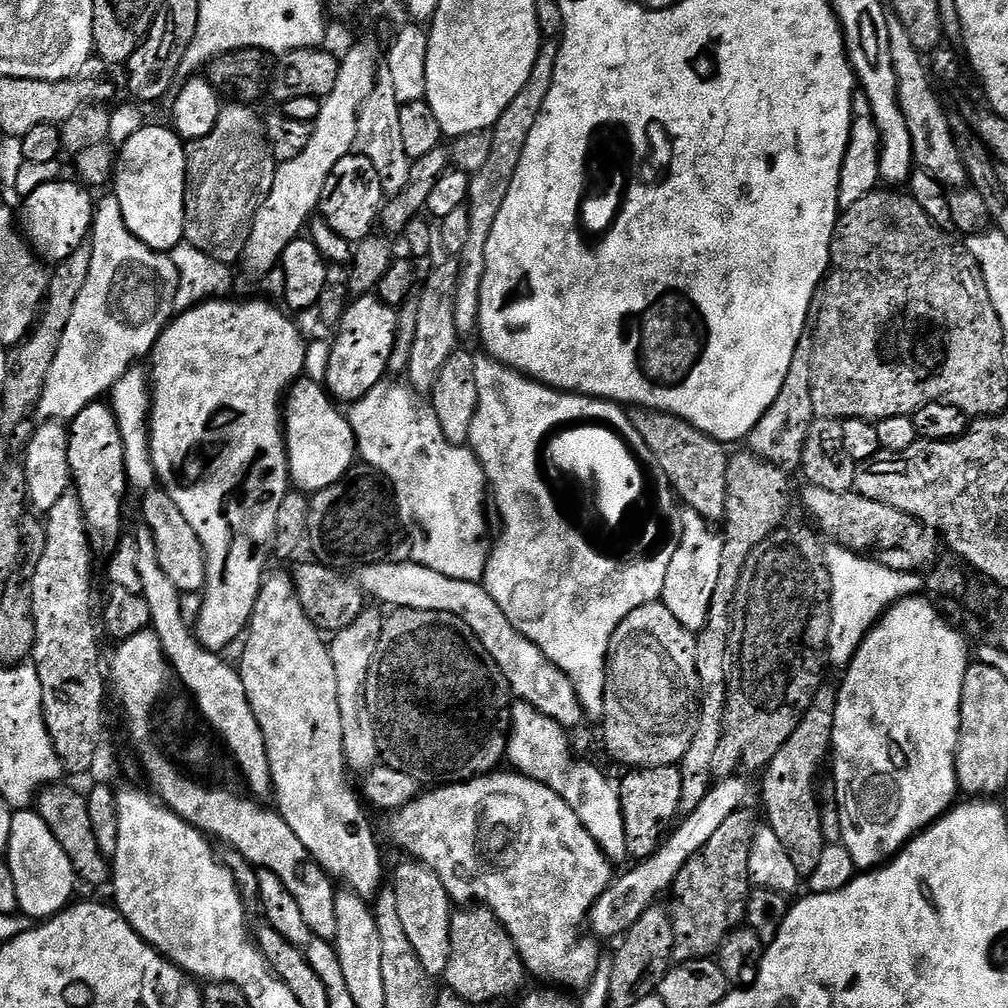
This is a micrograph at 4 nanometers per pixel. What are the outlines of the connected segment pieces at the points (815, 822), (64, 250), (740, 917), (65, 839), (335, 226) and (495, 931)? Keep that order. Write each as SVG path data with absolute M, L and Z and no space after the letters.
M821 684L802 722L798 722L798 730L794 730L794 734L786 738L782 750L774 754L774 758L762 772L764 808L768 811L767 827L778 834L778 842L786 846L790 862L794 862L794 870L798 870L802 878L814 874L826 843L820 821L822 804L819 799L816 801L816 775L820 772L820 763L829 759L834 734L837 689L833 685L831 688L830 684Z
M59 178L49 184L38 186L29 196L23 197L24 220L22 216L22 232L33 252L40 257L41 261L59 262L70 258L74 250L78 250L89 239L92 230L92 213L94 211L94 196L83 183L71 184L66 178Z
M747 810L732 812L730 818L718 826L710 842L706 842L706 846L691 856L686 866L682 866L670 889L674 930L673 961L709 959L713 954L719 953L720 943L745 923L744 911L750 891L748 852L752 848L753 835L751 814Z
M64 782L49 784L35 797L34 810L50 826L50 834L58 838L58 846L66 850L66 858L70 858L70 866L74 866L77 877L88 884L107 885L110 880L110 860L98 846L98 838L94 838L94 826L90 822L88 798L83 791L75 792L67 788Z
M351 152L334 166L329 178L326 178L318 210L321 219L328 222L332 230L347 241L357 244L375 231L374 226L377 225L385 198L386 193L374 162L360 153Z
M464 906L453 911L450 922L450 962L443 983L462 994L469 1005L488 1004L516 992L524 984L526 969L508 931L493 912L483 906Z

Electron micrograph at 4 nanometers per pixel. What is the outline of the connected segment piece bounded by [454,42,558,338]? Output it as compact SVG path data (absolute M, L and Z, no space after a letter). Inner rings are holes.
M544 42L540 45L540 53L534 62L534 70L530 70L530 78L526 78L526 86L518 90L514 102L502 110L502 118L498 118L495 128L491 129L492 145L490 158L486 166L472 176L472 185L466 205L470 214L470 238L466 242L466 250L459 256L460 273L456 283L454 298L454 326L461 338L477 331L480 322L480 291L482 278L486 274L486 242L490 242L490 230L494 230L494 218L498 218L498 210L502 210L502 202L506 202L506 190L510 190L510 182L514 182L514 170L518 170L518 162L522 162L522 150L526 150L526 138L530 138L530 129L538 122L538 114L542 114L542 102L546 94L550 94L550 82L554 78L557 45Z

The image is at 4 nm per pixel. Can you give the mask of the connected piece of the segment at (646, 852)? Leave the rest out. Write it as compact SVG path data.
M676 766L638 768L627 774L629 776L618 784L622 802L622 822L626 830L629 857L639 862L649 860L656 853L656 849L664 843L668 833L673 831L681 815L682 778L679 767Z

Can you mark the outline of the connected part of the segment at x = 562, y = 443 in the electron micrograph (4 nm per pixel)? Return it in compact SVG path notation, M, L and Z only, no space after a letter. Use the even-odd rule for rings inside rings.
M487 354L476 356L474 378L478 378L478 406L474 414L474 422L470 426L468 444L484 467L484 476L489 482L491 491L496 491L496 508L500 511L501 522L505 524L505 528L500 532L500 537L497 540L495 537L494 543L491 545L482 583L490 594L490 598L494 598L494 602L498 602L502 614L506 614L506 618L510 618L510 626L514 626L514 630L518 630L518 634L530 638L530 642L534 642L534 646L538 646L538 650L542 650L542 654L546 654L546 658L550 658L550 662L554 662L554 666L558 666L568 675L578 694L578 702L584 707L585 717L589 721L603 721L610 638L614 638L614 630L618 630L618 626L631 612L638 610L638 606L657 603L664 595L666 570L670 568L673 550L680 544L682 512L681 509L676 509L677 497L673 495L672 484L662 470L662 466L658 466L650 446L646 446L642 434L638 434L638 430L632 424L631 415L619 403L570 392L558 392L546 384L539 384L537 380L531 380L523 372L515 372L513 368L500 364ZM576 432L608 432L608 436L616 436L616 444L620 444L620 448L624 448L624 456L628 456L628 460L632 460L632 468L636 468L636 472L632 472L632 476L636 476L636 480L640 480L640 488L636 488L636 496L632 496L632 500L628 500L628 504L624 504L624 508L612 508L612 516L620 516L620 520L608 520L608 512L604 512L604 508L600 508L600 500L596 500L596 488L600 488L600 480L596 480L596 476L600 476L600 472L596 472L596 468L592 468L592 472L576 472L576 464L584 464L584 460L588 460L588 452L584 452L584 448L576 448L576 444L572 444L572 436L576 436ZM584 476L592 476L592 488L588 488L588 484L584 484Z

